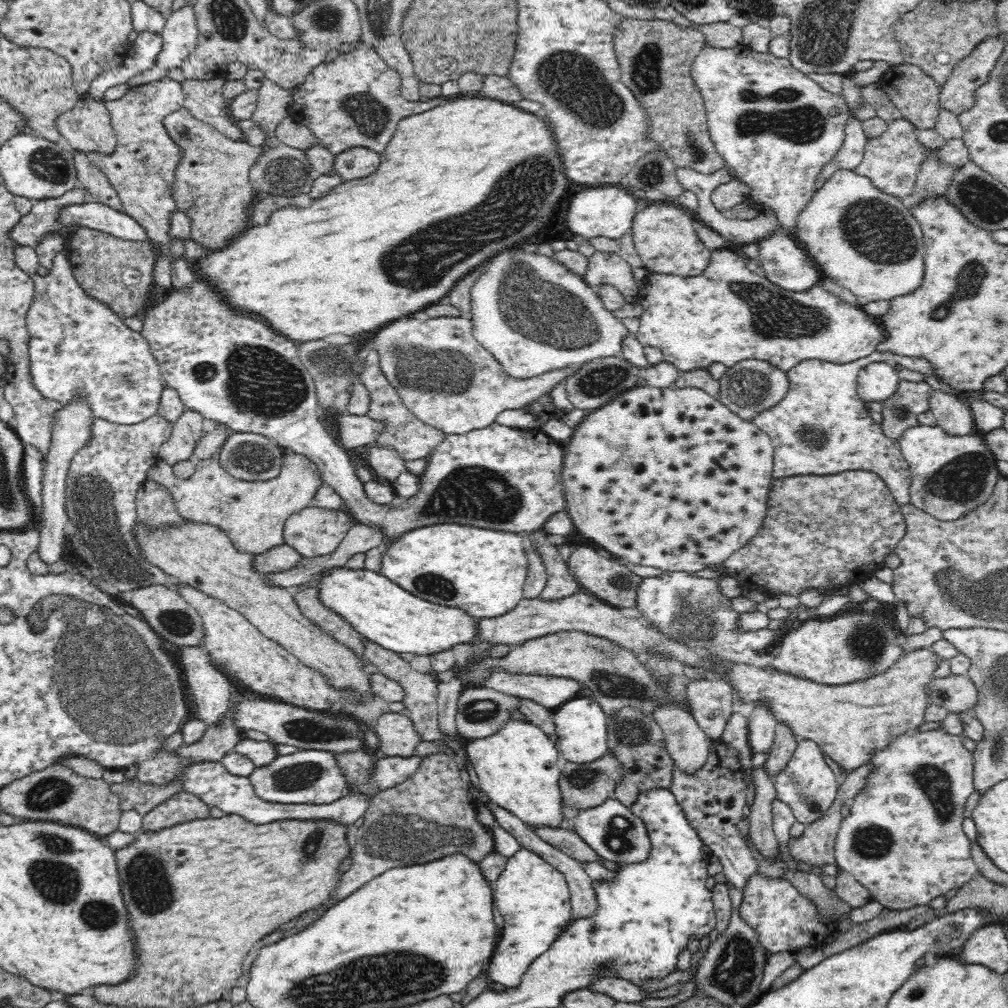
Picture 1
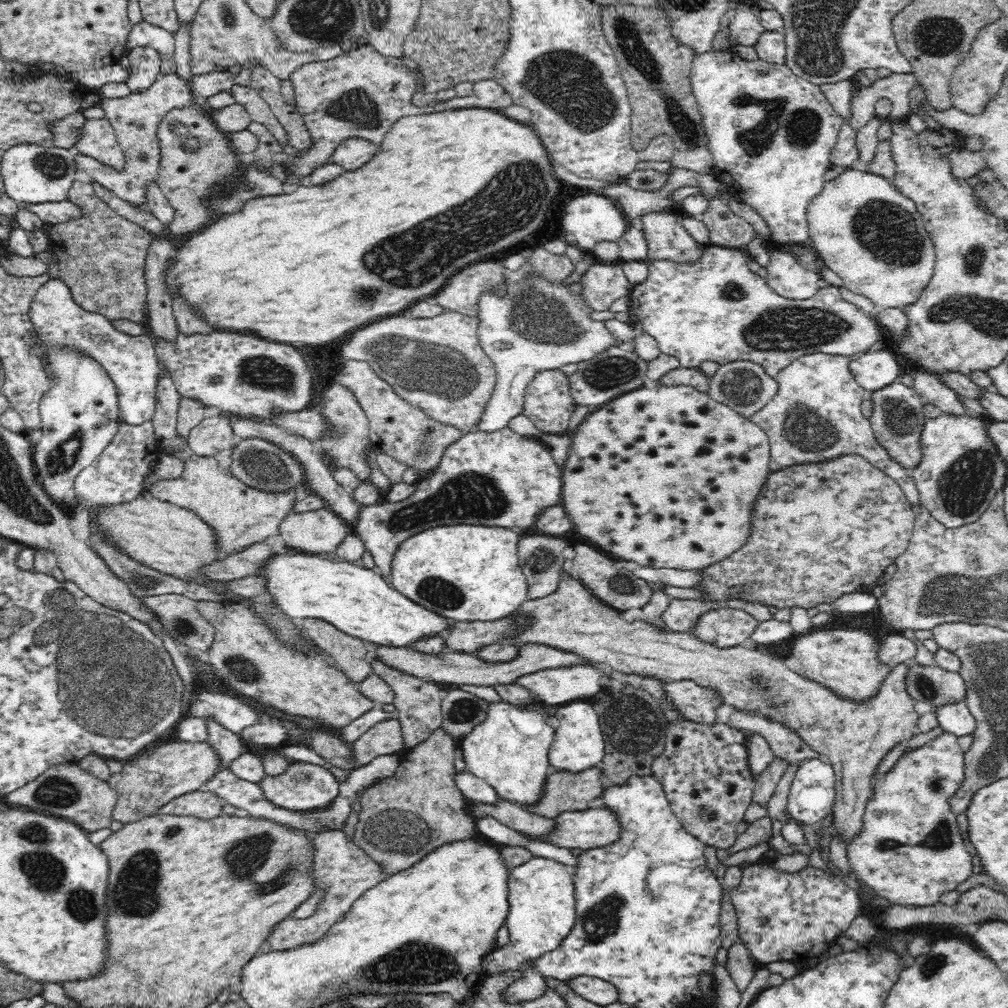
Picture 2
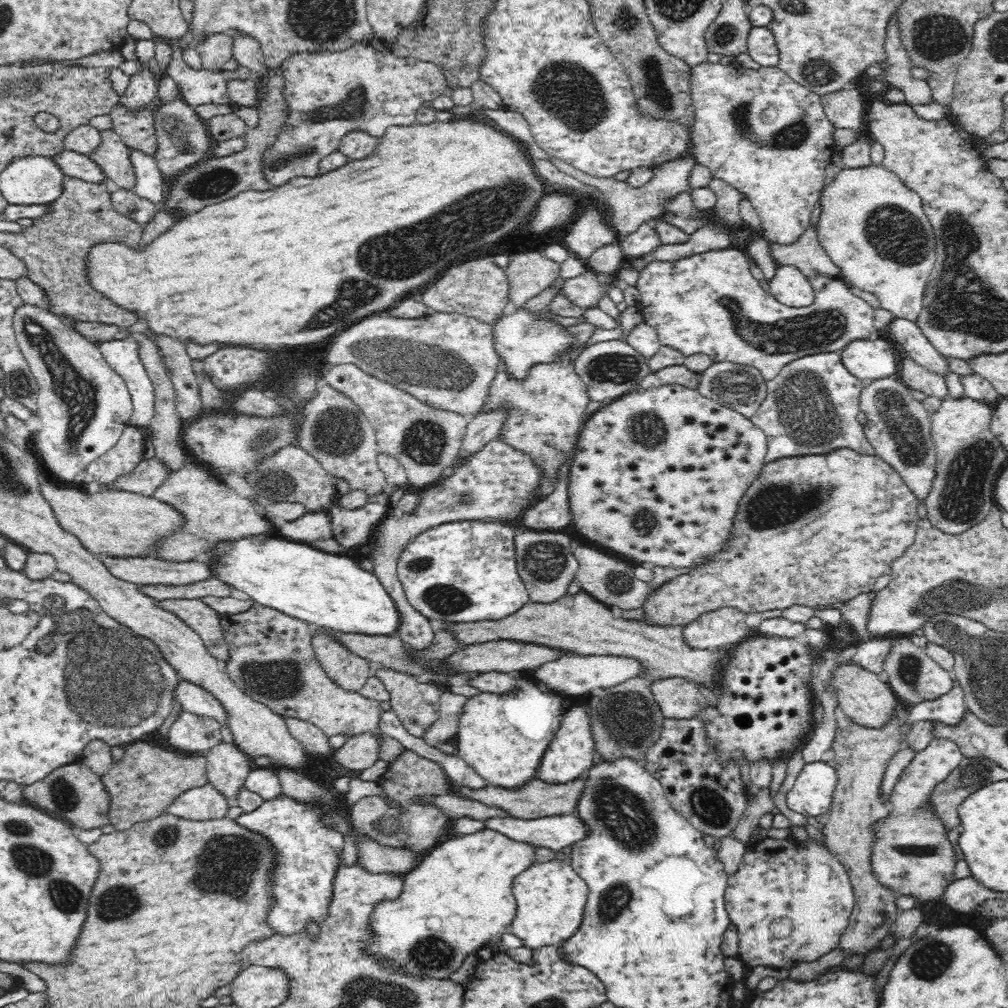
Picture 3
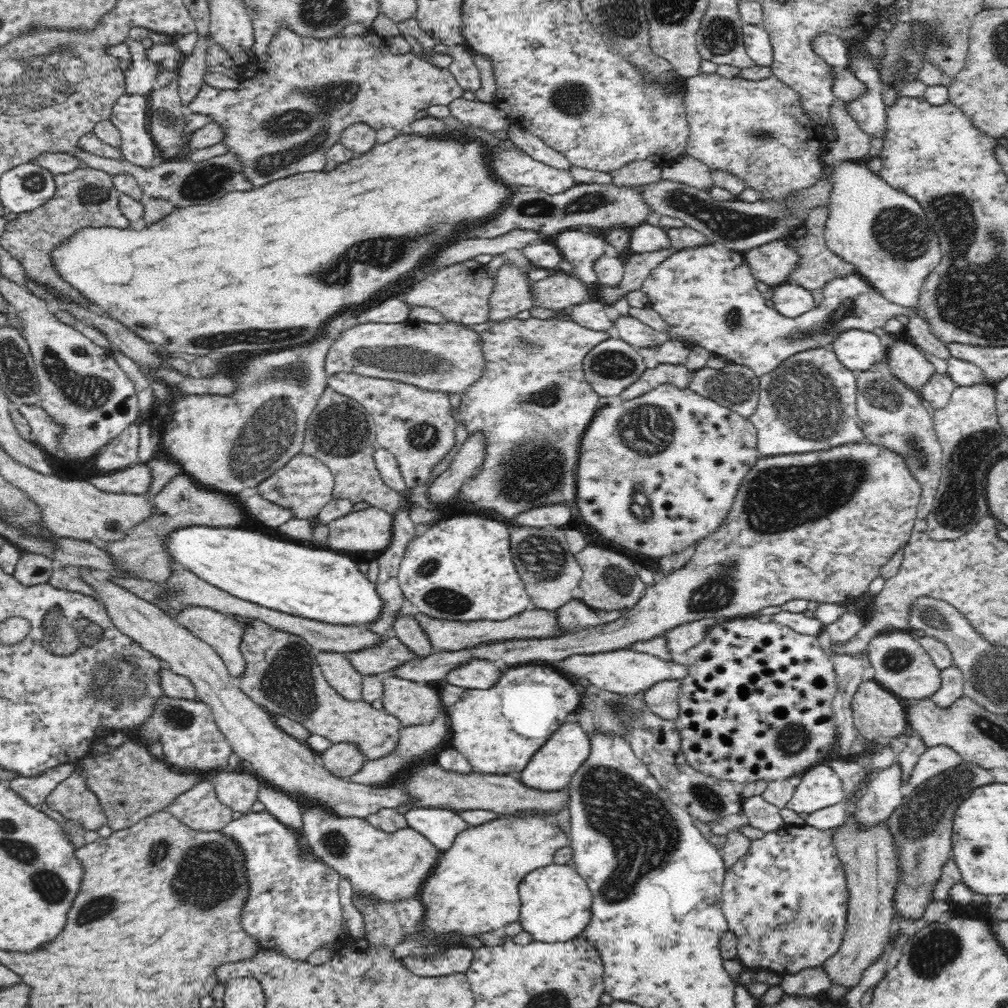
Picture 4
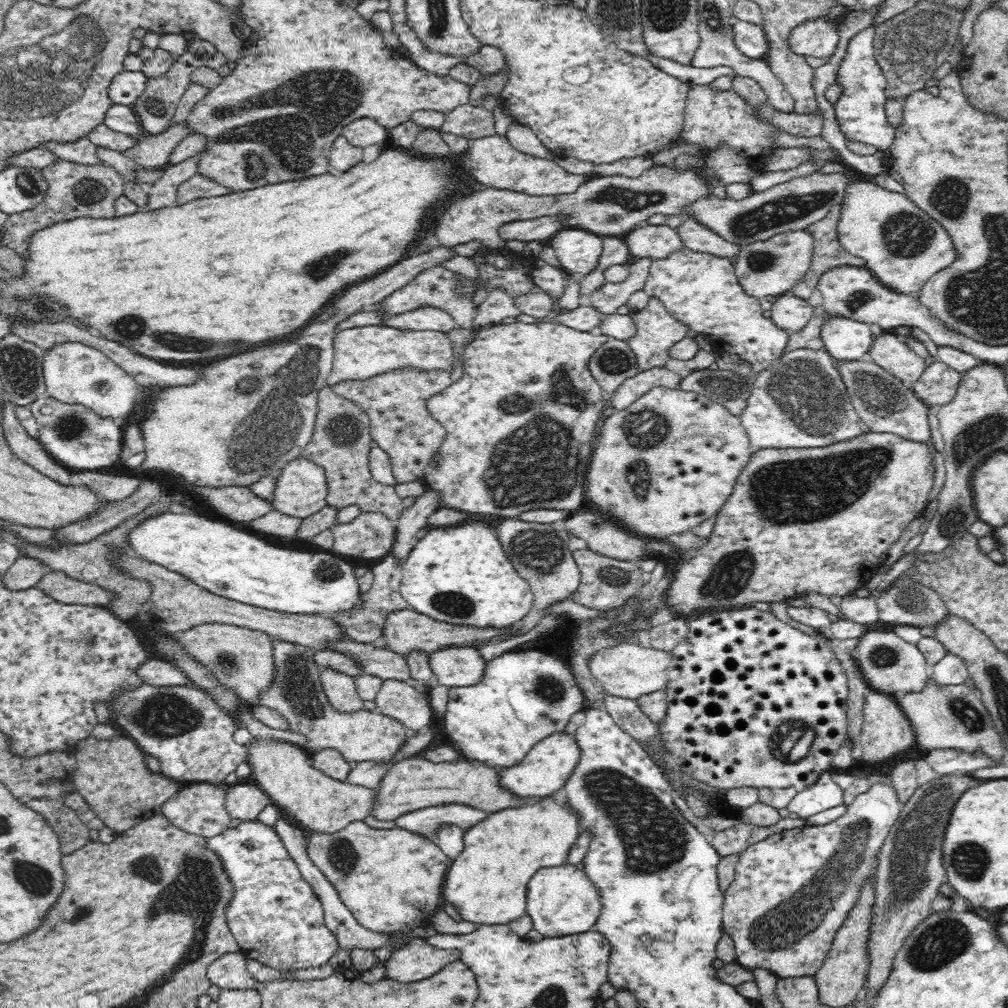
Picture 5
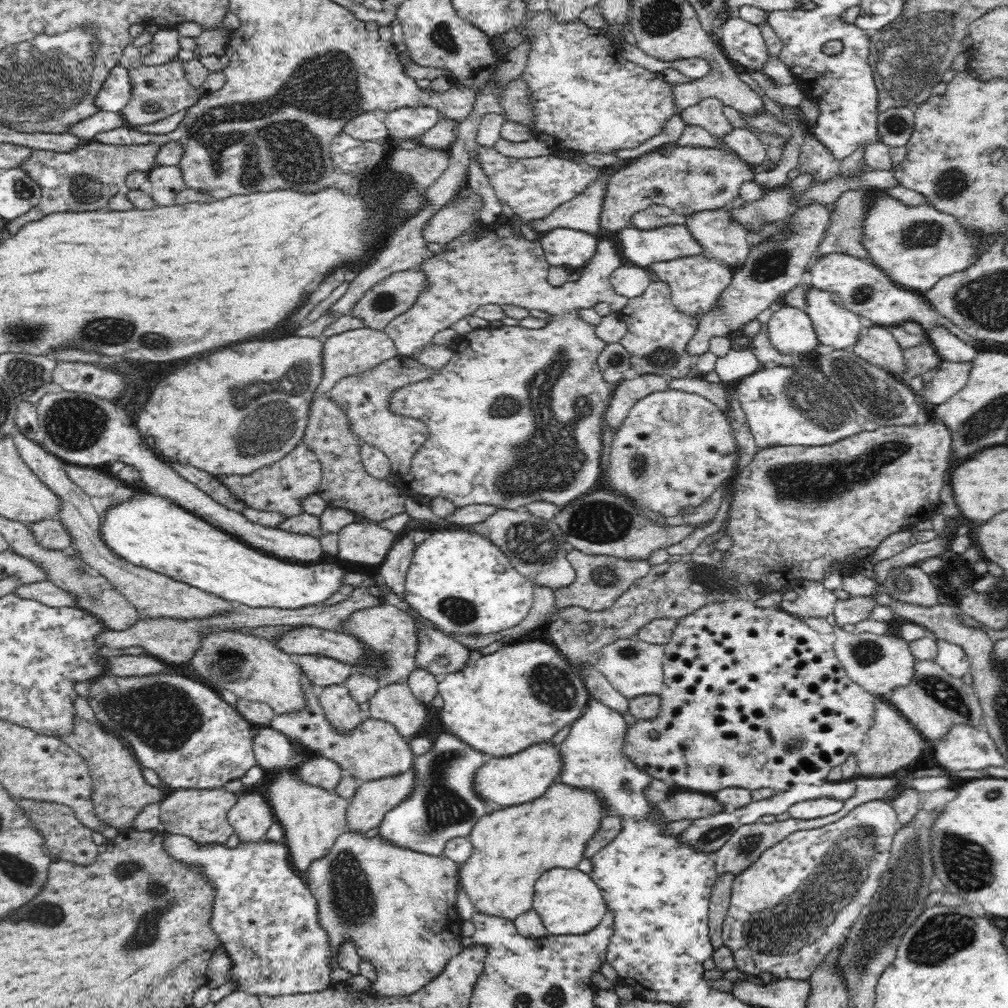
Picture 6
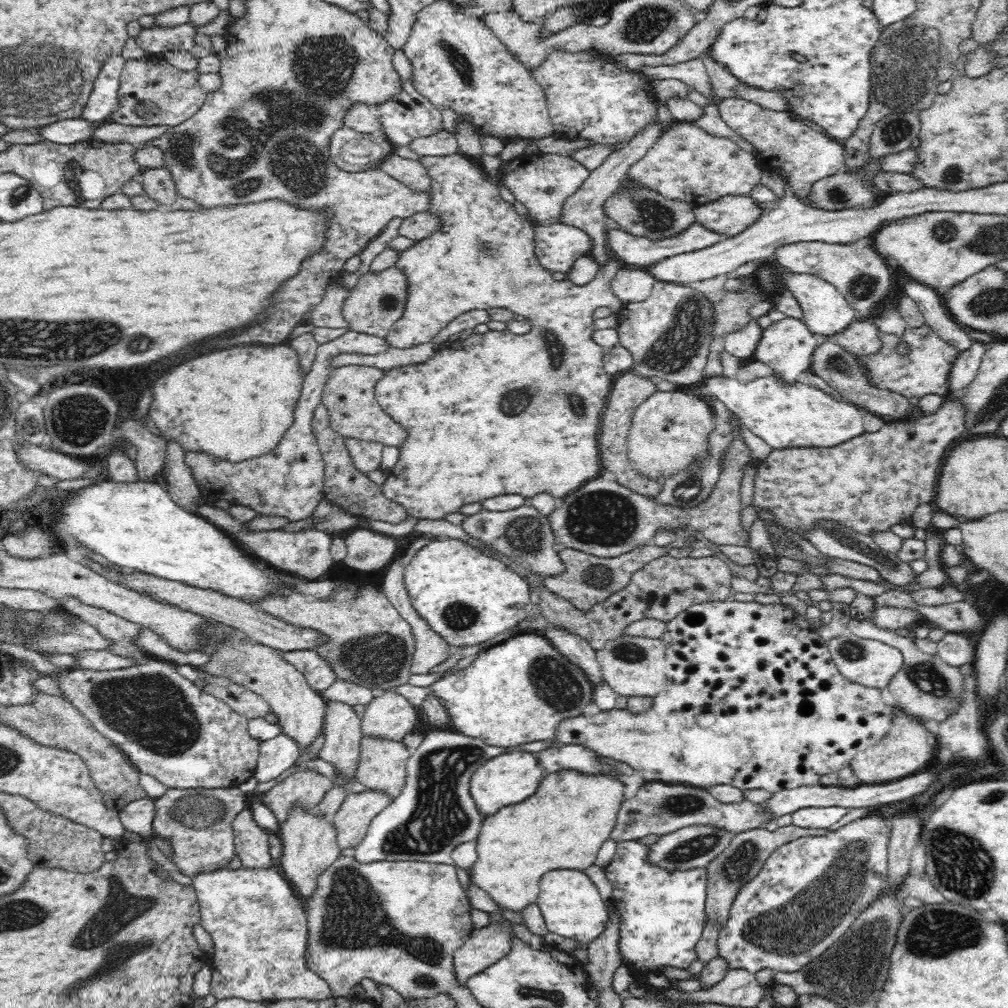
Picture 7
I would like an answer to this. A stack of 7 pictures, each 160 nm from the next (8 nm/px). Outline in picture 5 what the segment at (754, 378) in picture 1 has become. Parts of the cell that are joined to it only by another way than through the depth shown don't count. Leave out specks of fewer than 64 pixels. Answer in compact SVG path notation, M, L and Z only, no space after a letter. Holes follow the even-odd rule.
M704 369L684 371L679 388L686 392L697 392L724 405L732 415L741 415L746 398L750 396L750 388L746 379L732 371Z

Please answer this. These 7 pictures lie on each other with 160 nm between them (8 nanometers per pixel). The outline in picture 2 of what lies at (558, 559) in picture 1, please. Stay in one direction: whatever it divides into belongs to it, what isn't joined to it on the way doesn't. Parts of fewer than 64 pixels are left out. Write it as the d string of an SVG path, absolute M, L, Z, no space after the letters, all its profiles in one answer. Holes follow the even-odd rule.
M567 573L561 574L561 581L556 592L541 599L526 600L520 605L518 613L510 615L514 619L514 630L505 639L518 646L540 644L569 652L586 661L603 663L611 670L623 674L652 677L660 681L694 681L698 686L716 691L724 704L732 704L742 711L756 712L772 720L782 720L794 729L806 744L821 754L823 759L833 766L836 772L835 802L832 808L832 830L834 838L843 840L848 846L863 832L863 816L870 800L874 800L875 776L880 762L902 740L912 738L918 731L919 715L914 709L915 701L906 692L906 672L904 663L892 667L891 673L883 680L875 697L858 703L842 699L834 691L815 680L800 676L792 668L782 663L780 655L766 655L762 652L743 648L741 645L730 648L718 648L704 643L689 632L676 632L666 627L650 624L642 620L632 622L622 618L621 612L594 596L579 579L573 579Z

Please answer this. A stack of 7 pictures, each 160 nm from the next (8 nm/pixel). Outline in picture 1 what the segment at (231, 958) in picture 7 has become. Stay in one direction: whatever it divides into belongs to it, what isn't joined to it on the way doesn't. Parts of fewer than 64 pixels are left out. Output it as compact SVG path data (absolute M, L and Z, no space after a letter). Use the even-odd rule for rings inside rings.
M304 750L288 755L278 755L272 764L257 768L250 774L250 783L258 797L281 804L332 803L350 786L347 777L335 762L330 751Z

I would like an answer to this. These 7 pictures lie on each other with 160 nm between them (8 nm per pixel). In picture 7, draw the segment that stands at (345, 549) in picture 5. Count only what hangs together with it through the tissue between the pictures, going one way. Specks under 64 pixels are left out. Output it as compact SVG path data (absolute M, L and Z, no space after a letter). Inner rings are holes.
M354 528L343 537L347 544L344 564L355 571L384 570L398 556L393 536L370 529Z

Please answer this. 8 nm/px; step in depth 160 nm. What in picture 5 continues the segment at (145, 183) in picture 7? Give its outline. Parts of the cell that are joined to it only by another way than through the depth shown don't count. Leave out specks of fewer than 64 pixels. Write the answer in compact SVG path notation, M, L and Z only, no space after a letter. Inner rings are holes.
M198 155L184 162L162 168L162 176L153 183L148 192L146 210L174 207L178 204L179 186L197 173Z

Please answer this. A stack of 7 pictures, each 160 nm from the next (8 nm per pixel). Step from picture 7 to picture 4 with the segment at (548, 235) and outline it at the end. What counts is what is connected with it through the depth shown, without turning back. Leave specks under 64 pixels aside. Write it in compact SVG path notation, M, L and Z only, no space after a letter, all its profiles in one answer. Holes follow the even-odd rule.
M568 229L558 233L555 247L562 258L569 262L576 271L581 282L594 292L594 285L598 284L595 262L606 250L605 233L596 230Z

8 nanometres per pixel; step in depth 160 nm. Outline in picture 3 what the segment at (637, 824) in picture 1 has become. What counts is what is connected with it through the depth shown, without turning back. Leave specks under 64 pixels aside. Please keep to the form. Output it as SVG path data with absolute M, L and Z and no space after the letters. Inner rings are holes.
M576 814L547 816L537 820L517 819L510 816L484 818L486 829L500 832L512 840L529 842L534 846L551 848L557 853L567 851L576 840L583 840L588 830Z

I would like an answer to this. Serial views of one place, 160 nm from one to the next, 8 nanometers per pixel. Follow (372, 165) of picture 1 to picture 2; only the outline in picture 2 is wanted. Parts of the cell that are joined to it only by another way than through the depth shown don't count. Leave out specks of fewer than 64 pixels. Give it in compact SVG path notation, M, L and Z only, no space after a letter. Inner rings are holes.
M352 136L340 144L328 161L343 166L346 171L356 170L364 166L376 154L376 150L378 150L377 144L359 136Z

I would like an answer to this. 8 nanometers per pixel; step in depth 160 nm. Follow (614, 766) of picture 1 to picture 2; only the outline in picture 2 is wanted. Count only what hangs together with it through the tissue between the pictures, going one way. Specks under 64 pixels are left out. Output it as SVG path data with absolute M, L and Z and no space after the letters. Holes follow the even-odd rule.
M588 768L578 774L551 771L540 801L520 807L549 819L556 818L558 814L589 809L603 794L600 774L596 768Z

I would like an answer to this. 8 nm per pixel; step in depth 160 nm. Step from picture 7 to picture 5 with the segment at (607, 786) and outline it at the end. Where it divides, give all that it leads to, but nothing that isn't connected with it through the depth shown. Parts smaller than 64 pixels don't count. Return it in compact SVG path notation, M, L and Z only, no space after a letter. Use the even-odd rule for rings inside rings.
M550 797L540 802L518 808L507 808L488 813L479 824L465 832L464 850L452 864L443 884L444 902L456 903L462 918L478 924L509 924L527 914L527 886L529 880L540 869L562 866L568 860L572 845L580 836L580 820L570 804L557 804Z

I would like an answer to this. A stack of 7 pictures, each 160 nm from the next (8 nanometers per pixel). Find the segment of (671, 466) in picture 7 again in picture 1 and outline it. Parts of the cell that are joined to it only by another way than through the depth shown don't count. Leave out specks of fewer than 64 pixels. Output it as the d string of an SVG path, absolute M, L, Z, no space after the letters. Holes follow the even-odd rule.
M641 383L639 386L633 387L626 392L623 392L618 397L608 401L604 406L592 410L585 418L584 421L573 430L573 435L564 444L564 464L562 470L562 482L564 486L564 498L565 508L564 510L570 515L570 518L574 520L575 527L588 538L592 538L590 542L592 545L608 548L608 552L616 554L616 558L620 559L624 557L628 562L640 566L649 566L659 568L660 570L670 572L690 572L690 571L704 571L706 569L715 568L722 565L725 561L728 561L739 548L743 547L752 538L756 537L757 532L760 530L764 519L766 518L766 510L768 510L768 494L771 486L771 480L773 476L773 454L774 445L771 438L765 433L760 431L752 422L752 420L743 420L742 417L732 412L726 405L722 404L718 398L713 397L711 394L700 390L699 388L676 388L670 386L668 388L656 388L649 386L648 384Z

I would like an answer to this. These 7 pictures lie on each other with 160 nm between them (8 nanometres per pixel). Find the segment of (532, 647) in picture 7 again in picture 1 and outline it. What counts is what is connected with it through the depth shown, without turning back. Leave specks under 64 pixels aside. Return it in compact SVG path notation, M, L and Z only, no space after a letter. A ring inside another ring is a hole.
M508 718L504 726L484 738L470 739L466 744L466 756L474 766L474 772L480 779L482 791L496 805L509 810L512 814L520 817L528 827L560 827L563 821L562 804L559 781L561 772L558 770L558 749L556 741L542 732L538 726L529 720Z

